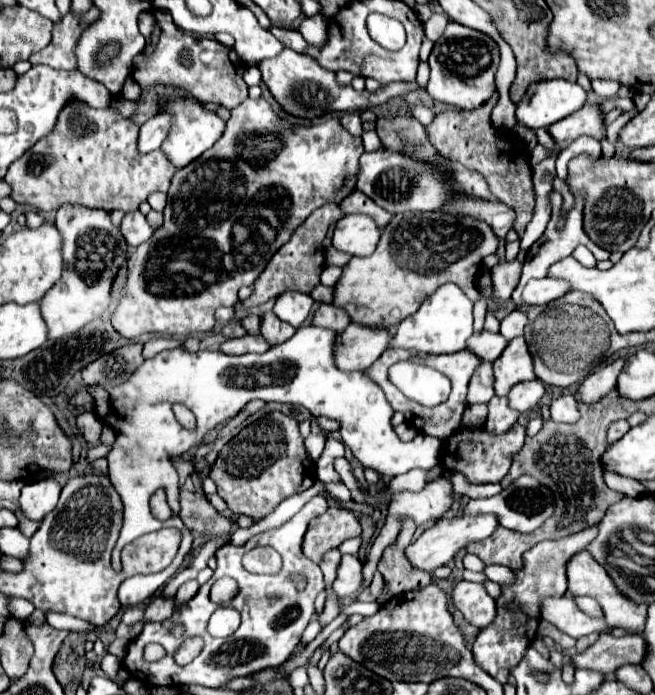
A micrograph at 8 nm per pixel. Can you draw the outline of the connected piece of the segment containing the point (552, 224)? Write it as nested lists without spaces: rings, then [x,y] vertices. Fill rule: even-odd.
[[[556,192],[550,194],[550,208],[552,208],[550,222],[548,222],[544,234],[540,236],[540,240],[536,240],[536,242],[530,246],[530,250],[526,252],[526,262],[524,262],[522,278],[520,278],[518,286],[516,286],[516,290],[512,292],[512,300],[514,300],[516,306],[522,306],[522,298],[520,298],[520,294],[522,294],[522,288],[526,286],[526,282],[532,280],[532,278],[544,278],[544,274],[548,272],[550,264],[554,264],[554,262],[558,262],[558,260],[562,260],[562,258],[568,258],[568,256],[574,252],[574,248],[576,248],[578,244],[584,244],[584,246],[596,256],[596,260],[608,260],[608,258],[610,258],[610,252],[606,252],[606,250],[594,246],[594,242],[592,242],[592,240],[586,236],[586,232],[582,230],[582,200],[576,198],[574,208],[568,212],[568,216],[566,216],[566,224],[564,224],[564,228],[562,228],[560,232],[556,230],[556,224],[558,224],[558,218],[560,218],[560,208],[562,208],[562,196],[560,196],[560,194],[556,194]]]

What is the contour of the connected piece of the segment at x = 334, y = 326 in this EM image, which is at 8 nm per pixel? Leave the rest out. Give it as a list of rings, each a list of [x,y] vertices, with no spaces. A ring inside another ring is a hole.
[[[322,304],[312,318],[312,326],[328,328],[332,332],[342,332],[342,328],[346,328],[348,324],[350,324],[350,318],[346,316],[346,312],[342,312],[340,308],[334,308],[332,304]]]

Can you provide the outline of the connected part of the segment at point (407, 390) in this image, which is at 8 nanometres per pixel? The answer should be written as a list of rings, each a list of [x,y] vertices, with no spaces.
[[[398,362],[388,370],[388,378],[406,398],[422,406],[442,404],[450,394],[450,380],[422,364]]]

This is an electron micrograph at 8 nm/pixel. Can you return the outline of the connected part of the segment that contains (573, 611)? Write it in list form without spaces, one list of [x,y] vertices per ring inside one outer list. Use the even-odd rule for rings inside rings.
[[[562,596],[562,598],[550,598],[542,602],[542,618],[552,622],[560,632],[572,636],[572,638],[582,638],[592,632],[604,632],[608,626],[602,618],[590,618],[586,616],[576,604],[572,596]]]

